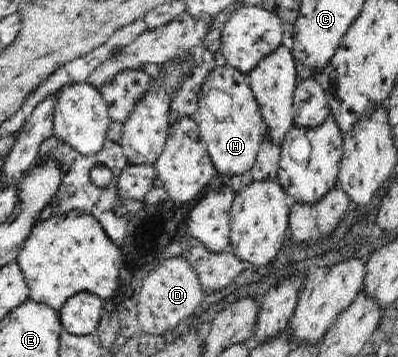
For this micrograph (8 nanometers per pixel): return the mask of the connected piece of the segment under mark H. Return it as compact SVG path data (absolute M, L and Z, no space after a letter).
M230 66L216 67L211 74L208 74L202 89L199 91L199 109L192 117L198 124L200 137L206 144L206 149L216 171L233 177L252 169L260 144L267 135L267 129L246 75Z

